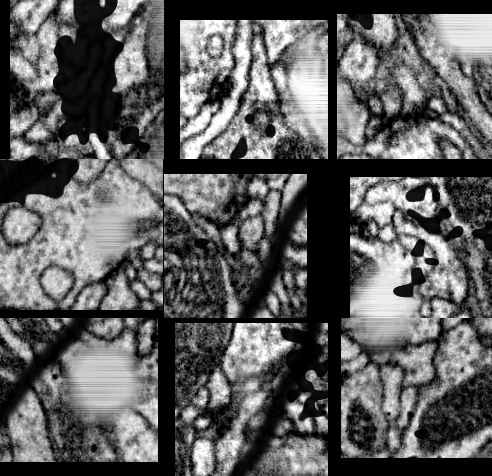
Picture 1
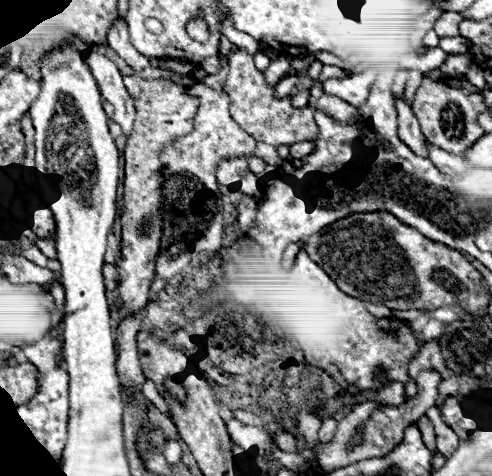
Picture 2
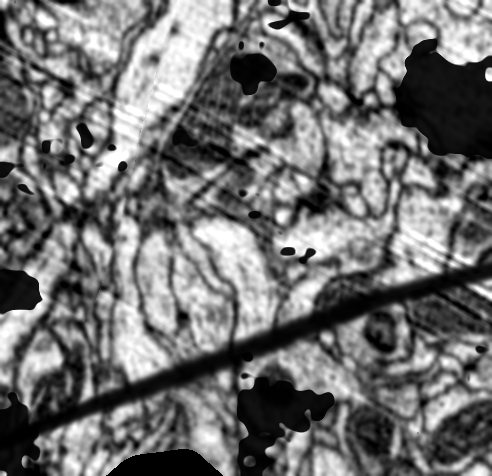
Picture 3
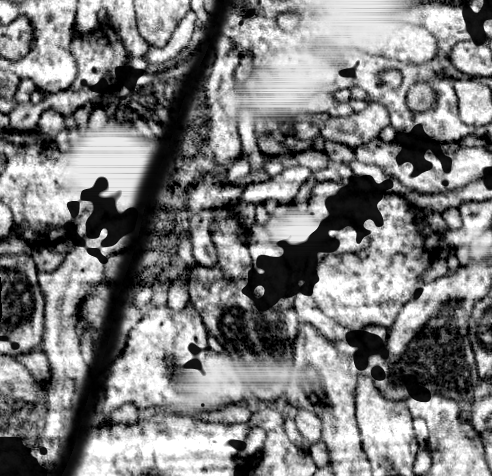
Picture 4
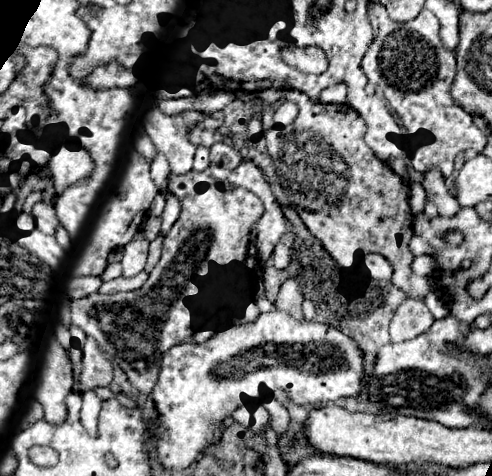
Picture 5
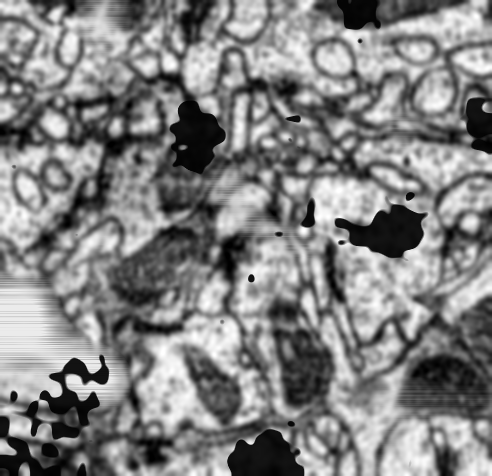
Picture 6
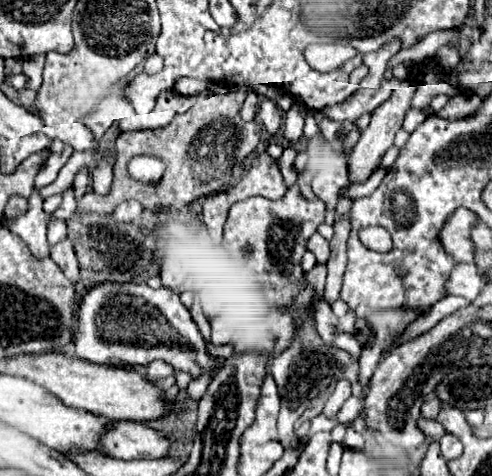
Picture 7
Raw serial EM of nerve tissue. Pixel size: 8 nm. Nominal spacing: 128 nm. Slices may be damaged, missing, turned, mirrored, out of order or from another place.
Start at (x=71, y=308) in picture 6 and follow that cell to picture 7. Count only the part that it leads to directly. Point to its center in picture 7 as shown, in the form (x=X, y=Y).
(x=63, y=256)

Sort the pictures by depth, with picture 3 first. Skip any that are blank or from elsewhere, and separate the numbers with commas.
3, 2, 1, 4, 6, 5, 7

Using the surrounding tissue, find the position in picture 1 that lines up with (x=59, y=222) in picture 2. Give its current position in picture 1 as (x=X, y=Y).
(x=222, y=300)

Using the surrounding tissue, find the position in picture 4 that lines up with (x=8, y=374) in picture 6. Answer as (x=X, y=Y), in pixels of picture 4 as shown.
(x=22, y=375)

